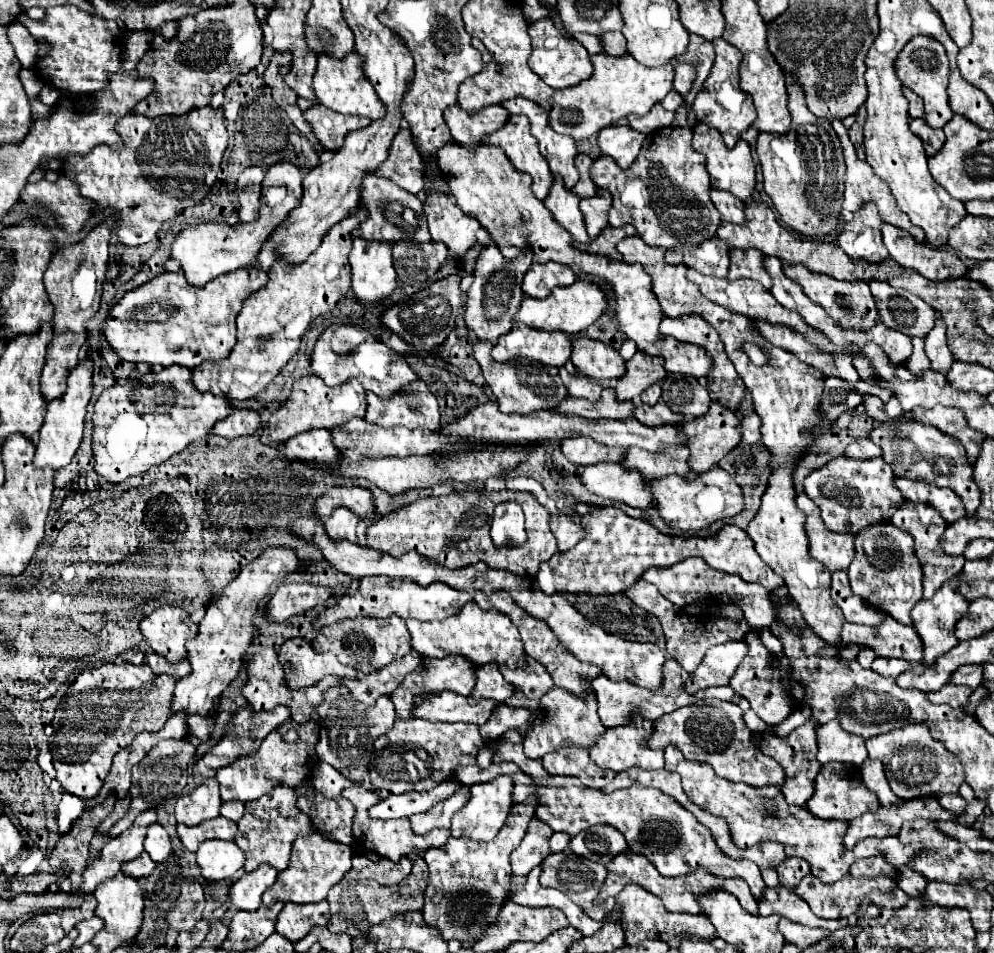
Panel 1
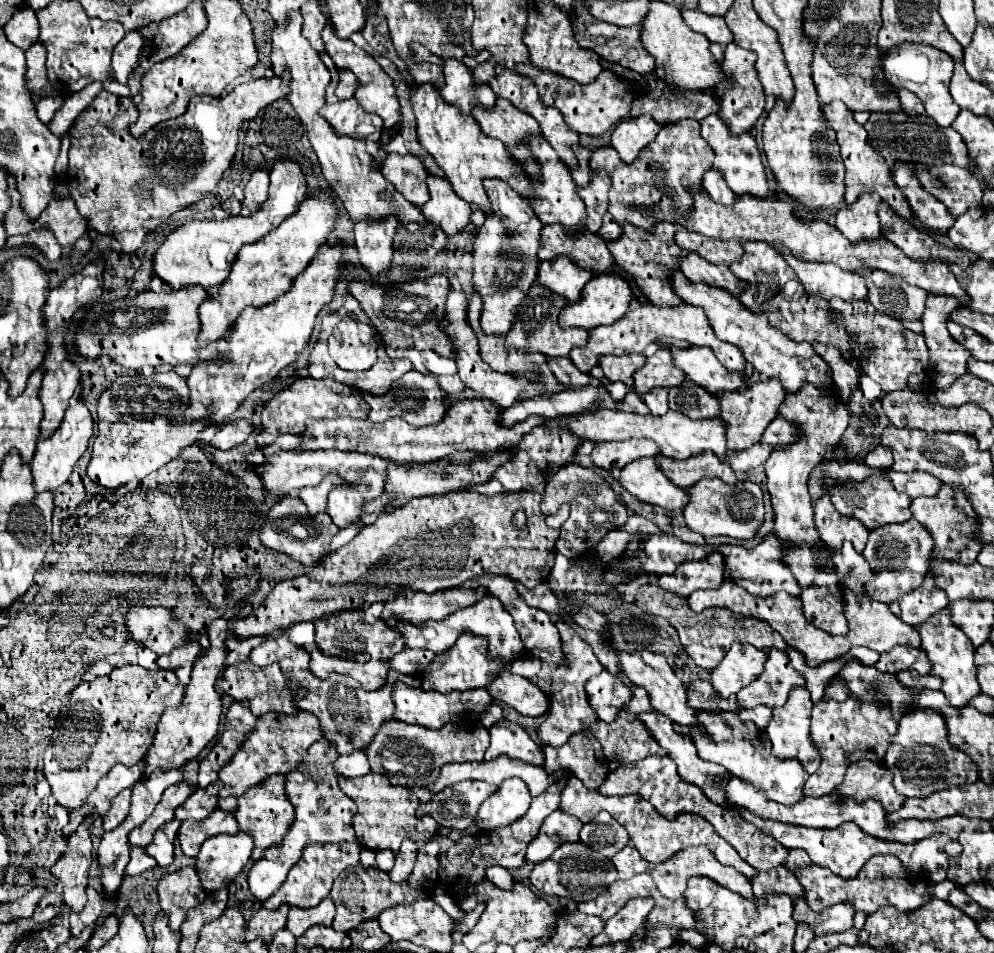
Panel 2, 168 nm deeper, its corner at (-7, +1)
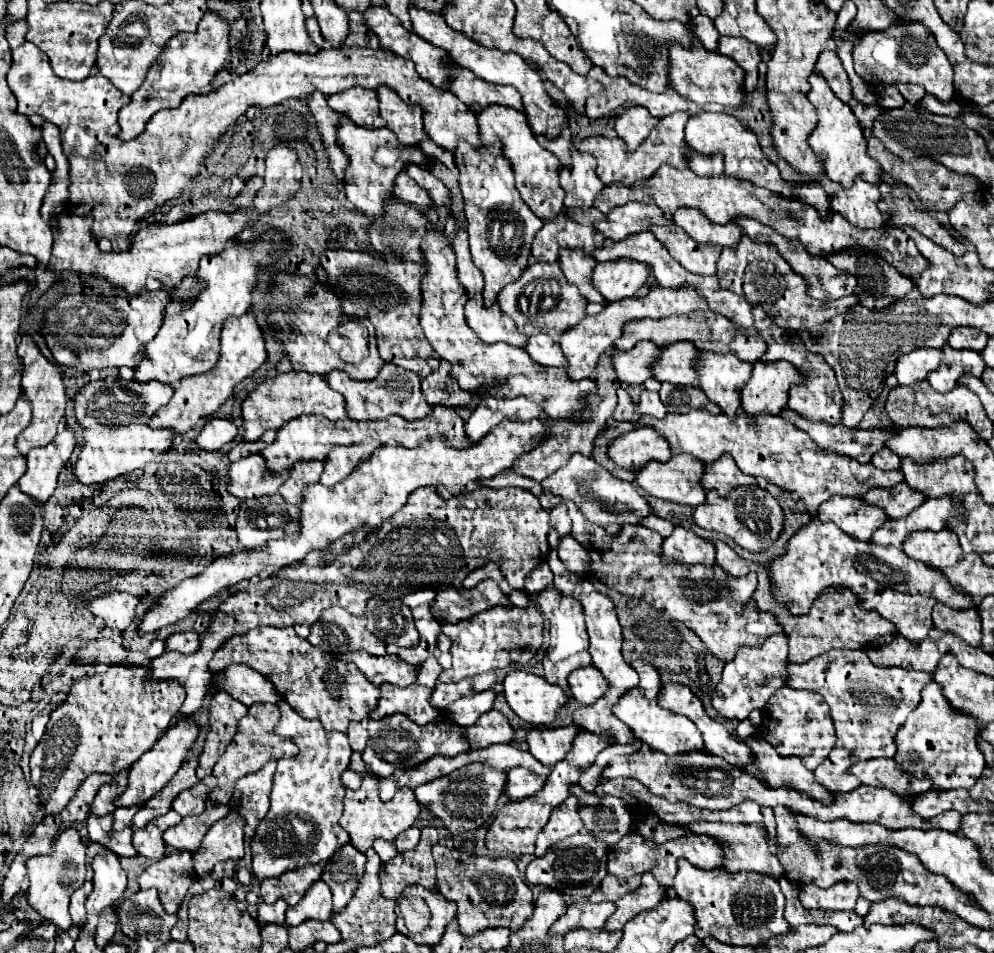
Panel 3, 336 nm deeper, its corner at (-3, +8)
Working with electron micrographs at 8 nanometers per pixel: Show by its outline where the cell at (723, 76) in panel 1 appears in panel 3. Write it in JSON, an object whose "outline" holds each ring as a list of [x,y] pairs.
{"outline":[[[722,37],[718,43],[718,51],[722,55],[728,55],[730,59],[734,59],[744,71],[746,71],[746,79],[744,79],[744,87],[746,93],[752,93],[758,81],[758,63],[762,61],[760,57],[760,49],[750,43],[750,41],[742,41],[742,37]]]}

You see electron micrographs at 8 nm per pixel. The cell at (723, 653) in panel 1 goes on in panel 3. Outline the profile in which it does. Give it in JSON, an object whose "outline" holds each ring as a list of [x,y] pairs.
{"outline":[[[784,633],[768,637],[762,647],[740,647],[736,657],[724,667],[718,683],[718,693],[722,697],[712,697],[712,707],[726,719],[746,719],[750,711],[764,709],[778,687],[786,687],[786,655],[788,639]]]}

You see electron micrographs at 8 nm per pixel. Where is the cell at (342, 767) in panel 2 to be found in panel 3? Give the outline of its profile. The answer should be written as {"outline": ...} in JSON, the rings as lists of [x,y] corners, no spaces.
{"outline":[[[354,723],[354,725],[350,725],[350,729],[348,729],[348,739],[350,739],[350,747],[352,747],[354,751],[362,753],[364,747],[366,747],[366,741],[368,741],[368,731],[366,731],[364,723]]]}

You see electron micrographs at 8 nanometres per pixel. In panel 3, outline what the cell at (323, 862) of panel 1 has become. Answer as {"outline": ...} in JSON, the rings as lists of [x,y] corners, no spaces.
{"outline":[[[316,863],[316,865],[304,865],[292,873],[284,873],[276,879],[266,879],[260,881],[260,897],[264,903],[274,903],[278,899],[284,899],[288,905],[296,905],[306,889],[320,879],[322,869],[326,863]]]}

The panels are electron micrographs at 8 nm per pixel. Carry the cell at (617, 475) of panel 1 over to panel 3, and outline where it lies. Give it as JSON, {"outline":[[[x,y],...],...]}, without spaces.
{"outline":[[[680,453],[680,455],[674,455],[666,463],[650,461],[642,469],[638,469],[636,471],[636,483],[652,497],[660,497],[660,499],[674,501],[680,505],[698,507],[698,505],[702,505],[702,501],[706,501],[706,491],[702,489],[702,483],[700,483],[702,469],[706,469],[706,463],[702,463],[700,459],[696,459],[688,453]]]}

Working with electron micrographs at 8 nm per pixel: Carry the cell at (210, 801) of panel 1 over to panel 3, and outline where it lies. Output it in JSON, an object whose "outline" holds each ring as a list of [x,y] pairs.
{"outline":[[[198,783],[198,785],[190,787],[188,791],[178,793],[178,797],[172,801],[172,809],[176,813],[180,813],[182,817],[200,815],[206,799],[208,799],[208,789],[204,787],[204,783]]]}

